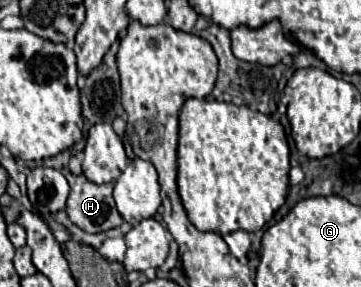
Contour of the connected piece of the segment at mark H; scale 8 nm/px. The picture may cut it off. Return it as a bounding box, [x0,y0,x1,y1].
[65,170,123,234]

